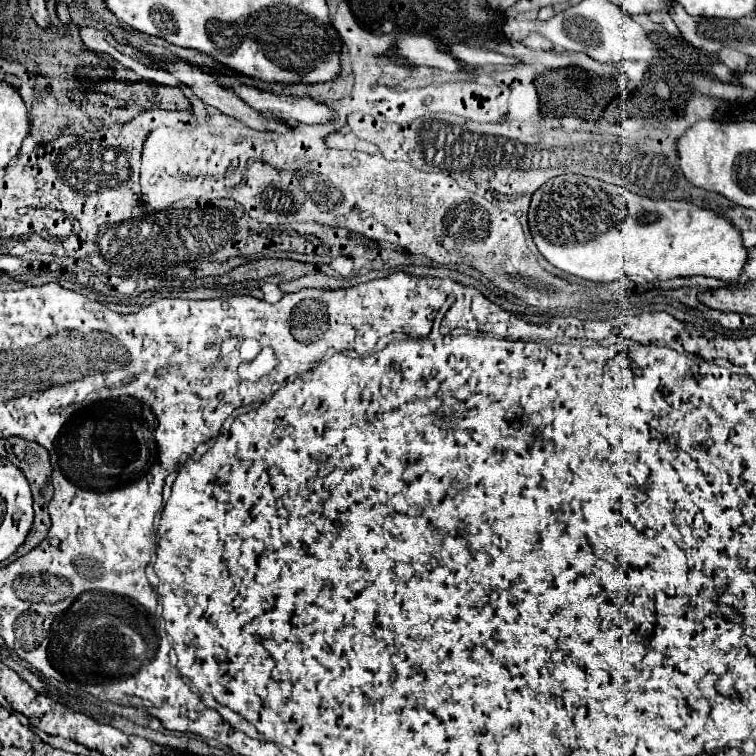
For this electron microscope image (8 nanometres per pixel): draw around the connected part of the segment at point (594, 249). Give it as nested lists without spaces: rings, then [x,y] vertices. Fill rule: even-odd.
[[[559,175],[549,179],[547,183],[543,183],[531,197],[531,205],[529,205],[529,229],[533,235],[533,241],[539,249],[539,253],[557,269],[569,273],[569,275],[577,275],[581,279],[589,279],[589,281],[617,281],[617,279],[629,279],[635,283],[645,283],[645,281],[657,281],[657,279],[675,279],[675,277],[691,277],[691,275],[705,275],[705,277],[715,277],[715,279],[723,279],[723,281],[737,281],[743,265],[747,261],[747,249],[743,245],[741,233],[733,227],[733,223],[721,215],[717,215],[713,209],[705,209],[705,207],[697,207],[689,201],[655,201],[649,197],[641,197],[635,193],[629,193],[623,187],[599,181],[599,179],[591,179],[585,175]]]

